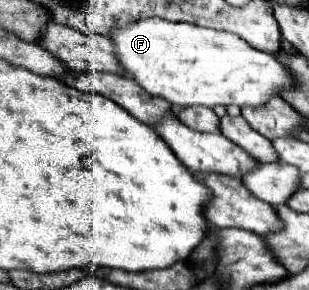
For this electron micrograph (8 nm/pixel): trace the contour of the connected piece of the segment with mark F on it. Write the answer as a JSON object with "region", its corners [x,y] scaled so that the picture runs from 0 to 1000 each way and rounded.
{"region":[[[450,66],[398,93],[366,93],[353,134],[372,162],[372,197],[398,245],[482,328],[521,334],[573,369],[612,362],[851,362],[877,328],[903,321],[916,293],[935,293],[935,252],[903,224],[903,210],[851,176],[819,169],[780,128],[728,107],[689,107],[638,93],[618,79],[553,79],[540,66]]]}

